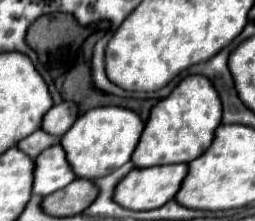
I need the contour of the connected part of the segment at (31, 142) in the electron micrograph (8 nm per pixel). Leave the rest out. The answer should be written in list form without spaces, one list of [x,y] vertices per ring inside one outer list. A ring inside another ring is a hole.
[[[36,130],[30,136],[26,136],[24,140],[20,140],[16,144],[16,148],[20,148],[30,158],[36,158],[44,148],[48,148],[52,144],[58,144],[58,140],[60,140],[58,136],[48,136],[44,130]]]

